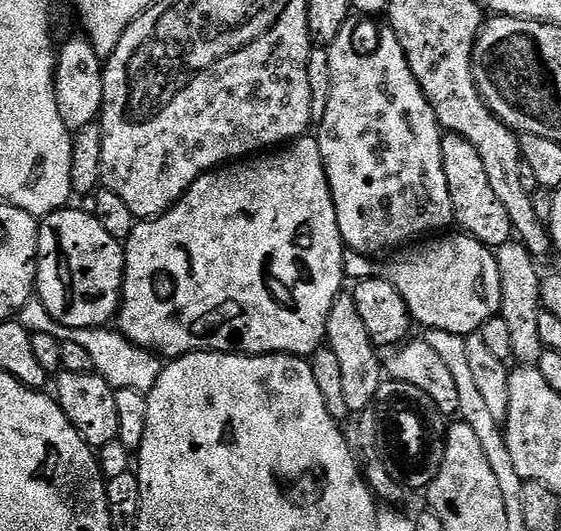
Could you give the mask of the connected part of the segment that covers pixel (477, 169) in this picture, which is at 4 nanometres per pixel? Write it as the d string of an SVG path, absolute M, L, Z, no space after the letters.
M450 132L442 135L443 174L447 174L447 190L451 190L453 218L462 233L473 236L488 248L502 248L514 239L513 223L493 189L491 178L487 178L487 166L479 158L479 150L459 134Z

